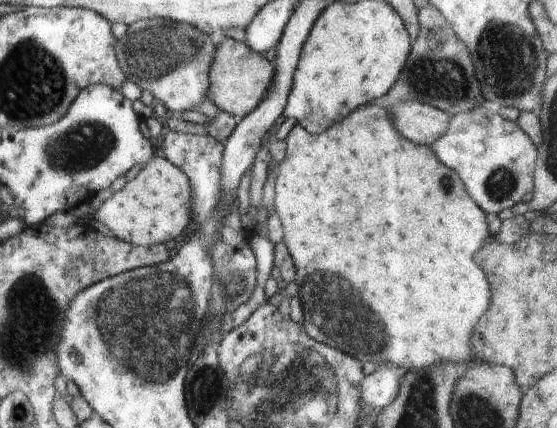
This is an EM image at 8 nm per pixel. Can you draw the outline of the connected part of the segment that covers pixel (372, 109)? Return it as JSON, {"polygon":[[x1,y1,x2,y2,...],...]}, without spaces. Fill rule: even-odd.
{"polygon":[[367,103,357,107,349,116,344,116,343,120,332,124,319,136,313,136,313,133,307,132,301,124,296,123,284,142,286,154,277,169,274,206,276,215,281,220,283,241,296,268,294,282,297,284,303,310,302,325,307,334,317,342,357,358,362,365,367,362,373,362,379,367,383,364,395,364,401,373,423,370,443,362,462,364,474,361,471,336,479,318,483,316,483,312,487,312,491,304,491,292,483,270,473,262,473,254,487,240,489,226,485,216,487,213,471,200,459,176,435,158,430,146,417,146,397,134,391,112,377,104]]}

